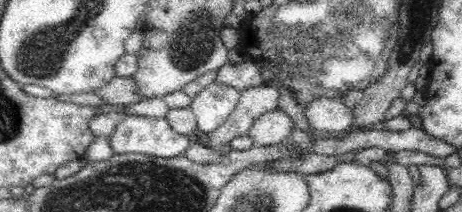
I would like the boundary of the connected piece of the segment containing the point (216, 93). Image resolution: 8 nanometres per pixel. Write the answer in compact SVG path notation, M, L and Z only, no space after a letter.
M212 82L191 99L197 128L210 134L222 126L238 104L241 91Z

